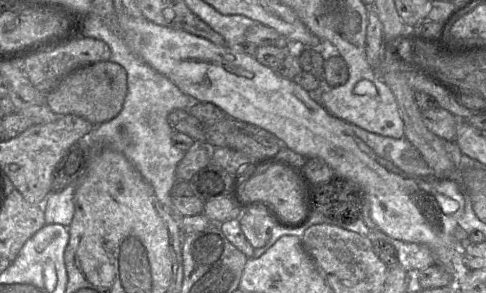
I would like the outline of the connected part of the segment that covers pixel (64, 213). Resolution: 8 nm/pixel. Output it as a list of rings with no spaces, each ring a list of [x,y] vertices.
[[[71,184],[61,191],[51,191],[44,203],[46,224],[61,224],[69,227],[74,216],[74,194],[77,184]]]

